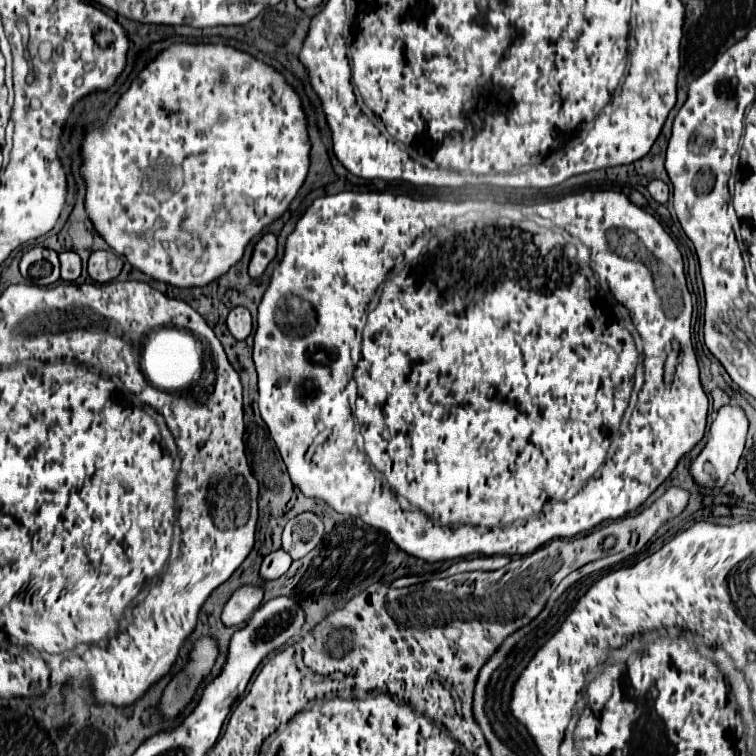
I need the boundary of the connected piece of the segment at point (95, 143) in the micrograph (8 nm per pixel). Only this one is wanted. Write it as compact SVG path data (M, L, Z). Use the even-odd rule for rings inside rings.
M172 44L168 50L158 54L158 58L152 60L146 66L146 70L140 72L138 80L134 80L128 92L118 100L108 122L88 128L82 152L84 152L82 174L86 178L86 210L100 236L108 242L110 248L114 248L120 256L124 256L132 266L136 266L138 270L142 270L154 280L162 280L178 288L206 286L218 276L226 274L228 268L242 258L246 244L286 212L288 204L302 188L310 166L310 142L306 130L306 116L302 112L298 94L286 84L284 76L274 68L254 60L252 56L240 50L222 44L218 46Z

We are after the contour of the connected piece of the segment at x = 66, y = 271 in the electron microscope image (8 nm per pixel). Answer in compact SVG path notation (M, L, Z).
M62 252L60 264L62 264L62 280L66 282L74 282L82 272L82 260L76 252Z

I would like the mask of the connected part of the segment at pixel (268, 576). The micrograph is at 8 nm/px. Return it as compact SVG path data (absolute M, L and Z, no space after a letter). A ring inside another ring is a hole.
M282 548L274 550L274 552L270 552L264 558L262 568L260 568L260 576L264 580L276 580L276 578L280 578L290 568L290 564L292 564L290 554L286 554Z

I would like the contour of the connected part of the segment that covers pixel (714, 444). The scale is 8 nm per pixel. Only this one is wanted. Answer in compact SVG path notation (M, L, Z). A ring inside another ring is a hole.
M728 404L718 410L718 416L714 418L710 426L710 436L708 436L706 446L690 464L690 476L700 488L722 488L728 482L730 474L736 472L738 460L744 450L746 430L748 430L748 418L740 406Z

